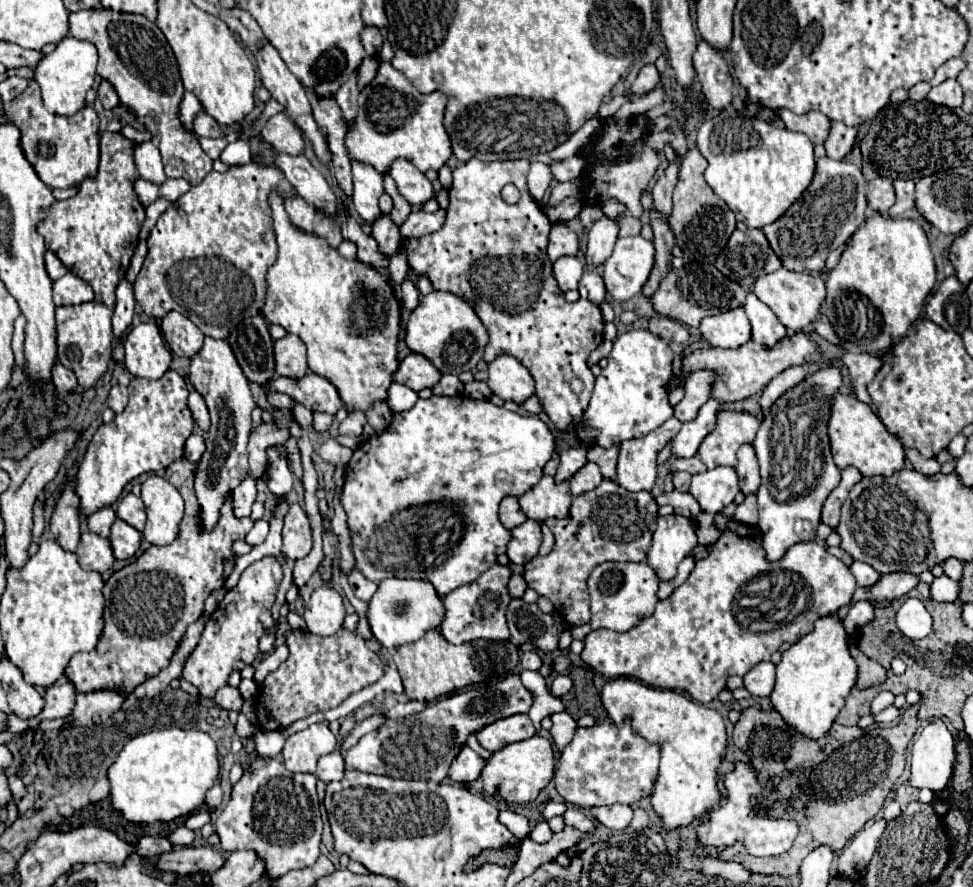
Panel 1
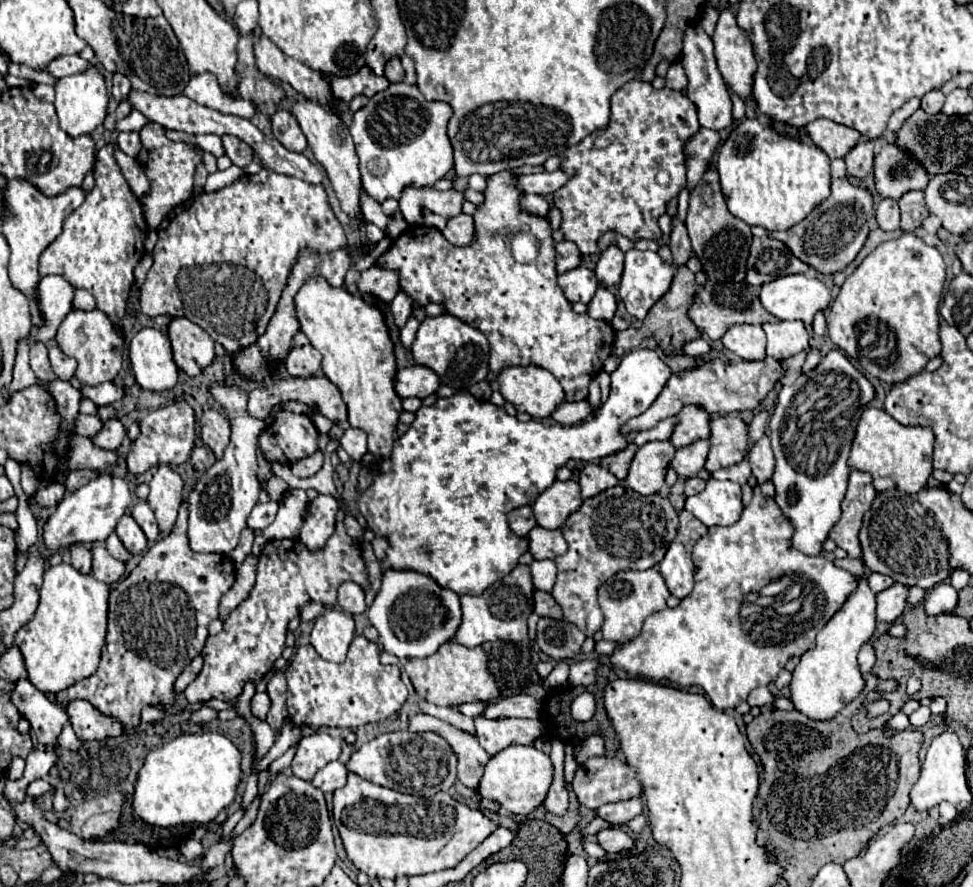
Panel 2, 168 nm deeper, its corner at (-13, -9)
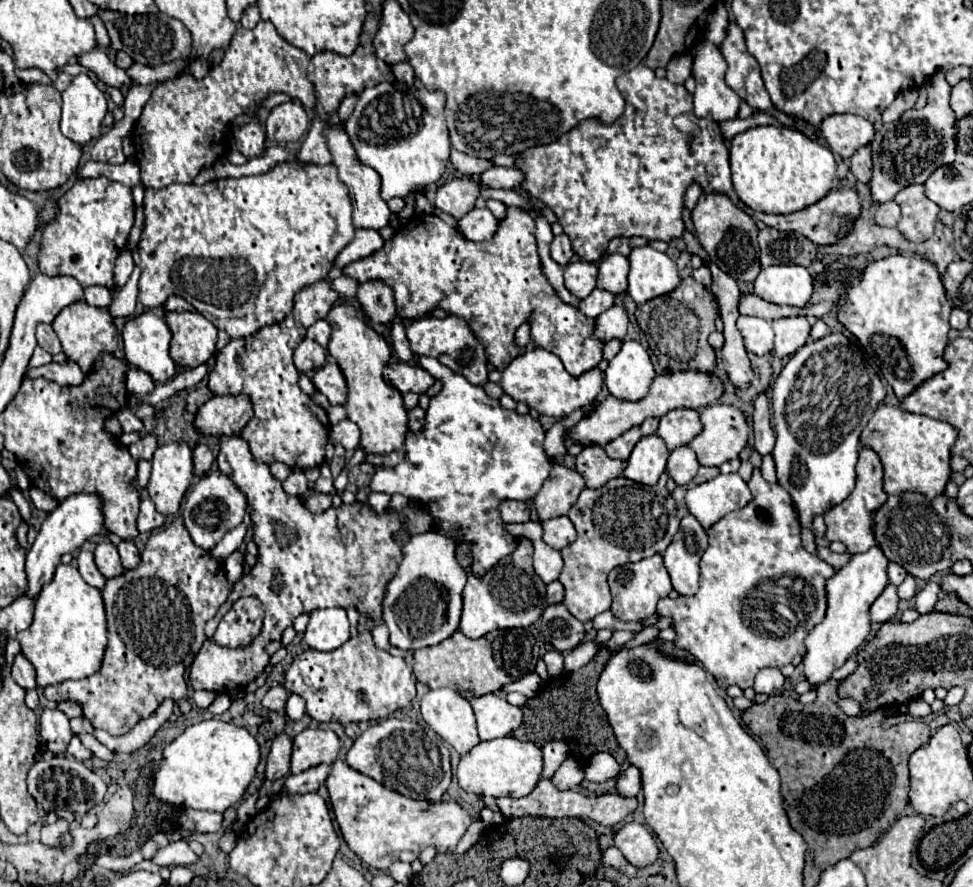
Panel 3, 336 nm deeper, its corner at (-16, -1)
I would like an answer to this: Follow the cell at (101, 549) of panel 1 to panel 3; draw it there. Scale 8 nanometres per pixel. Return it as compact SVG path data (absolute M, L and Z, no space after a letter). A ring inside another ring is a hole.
M100 542L94 550L94 560L96 560L96 566L104 578L114 578L124 572L118 550L112 542Z

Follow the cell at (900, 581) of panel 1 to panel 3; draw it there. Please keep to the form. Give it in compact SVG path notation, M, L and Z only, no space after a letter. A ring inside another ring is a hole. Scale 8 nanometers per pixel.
M888 584L884 588L884 592L876 598L876 602L872 604L872 622L890 622L892 616L898 612L898 588L894 584Z

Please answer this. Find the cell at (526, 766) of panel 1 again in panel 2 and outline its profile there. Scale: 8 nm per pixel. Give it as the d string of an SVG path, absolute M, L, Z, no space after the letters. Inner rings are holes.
M513 744L489 758L489 762L485 764L483 776L479 780L477 792L481 794L481 798L497 802L511 814L527 816L537 806L543 804L547 790L551 786L551 780L553 780L553 766L551 766L551 760L547 754L543 754L535 746Z

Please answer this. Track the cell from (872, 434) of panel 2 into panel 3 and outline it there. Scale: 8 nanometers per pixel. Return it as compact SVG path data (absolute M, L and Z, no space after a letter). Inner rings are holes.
M880 404L868 426L860 434L860 444L874 450L884 466L884 492L902 494L906 490L922 492L934 498L942 494L950 478L950 448L956 440L956 430L940 420L904 412L896 406Z

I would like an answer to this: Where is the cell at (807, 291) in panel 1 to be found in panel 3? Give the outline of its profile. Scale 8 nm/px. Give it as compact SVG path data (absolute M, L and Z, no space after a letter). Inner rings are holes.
M768 266L754 280L754 294L772 304L802 308L814 294L814 278L804 266Z

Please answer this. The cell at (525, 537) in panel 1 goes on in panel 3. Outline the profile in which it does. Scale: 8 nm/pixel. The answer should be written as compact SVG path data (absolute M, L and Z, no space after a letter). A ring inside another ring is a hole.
M560 516L560 518L542 522L542 530L544 530L542 540L556 550L562 550L564 546L568 546L570 542L576 540L576 530L574 530L572 522L568 520L568 516Z

